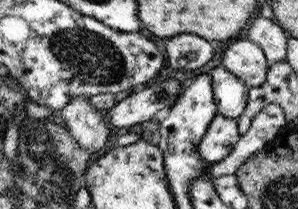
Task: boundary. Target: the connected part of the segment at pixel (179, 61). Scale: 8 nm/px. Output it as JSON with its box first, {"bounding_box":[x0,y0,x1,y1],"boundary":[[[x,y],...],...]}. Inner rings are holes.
{"bounding_box":[166,35,214,73],"boundary":[[[176,35],[166,45],[166,59],[168,59],[168,63],[176,70],[185,69],[186,73],[205,66],[213,60],[213,56],[214,49],[212,49],[210,41],[206,41],[206,39],[198,37],[198,35]]]}

